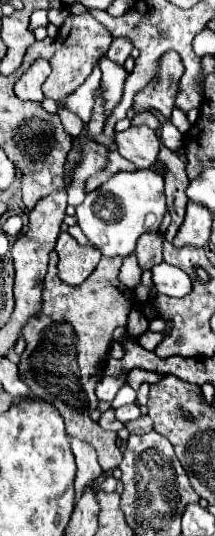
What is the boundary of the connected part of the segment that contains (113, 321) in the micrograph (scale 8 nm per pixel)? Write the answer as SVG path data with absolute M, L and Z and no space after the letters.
M50 253L50 265L44 279L42 291L42 313L32 317L24 327L26 351L20 355L20 379L30 387L34 397L44 397L52 403L66 421L66 431L70 437L78 437L90 443L98 453L98 463L104 471L112 471L120 465L122 451L116 445L118 435L104 431L96 421L90 419L90 413L98 407L98 397L94 393L96 383L102 379L102 363L108 359L112 331L124 327L128 313L136 307L134 293L120 283L118 271L122 257L102 257L94 273L86 283L72 287L60 281L58 277L58 253Z

